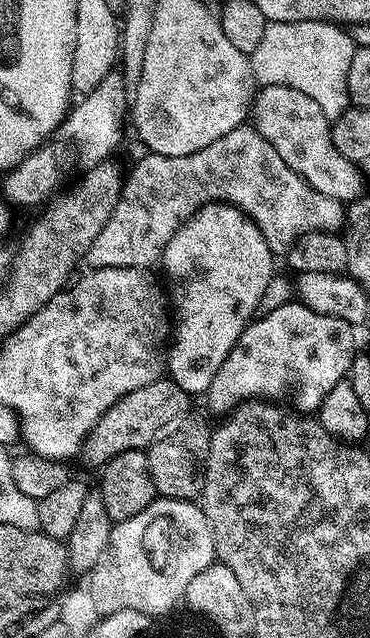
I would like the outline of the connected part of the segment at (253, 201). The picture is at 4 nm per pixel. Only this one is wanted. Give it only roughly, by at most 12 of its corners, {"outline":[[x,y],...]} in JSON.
{"outline":[[244,124],[189,156],[144,155],[89,248],[151,268],[212,203],[275,256],[340,229],[321,196]]}

